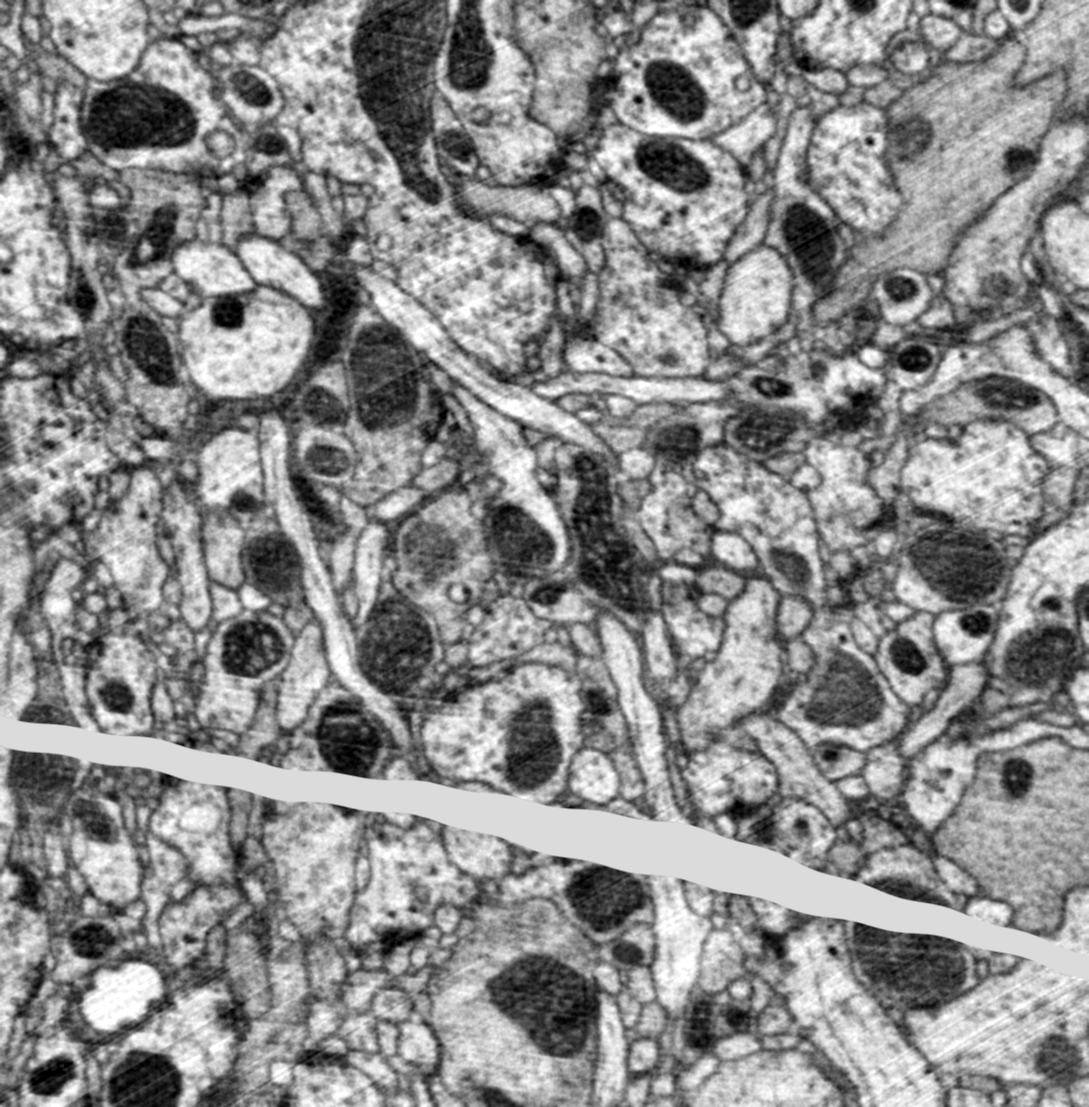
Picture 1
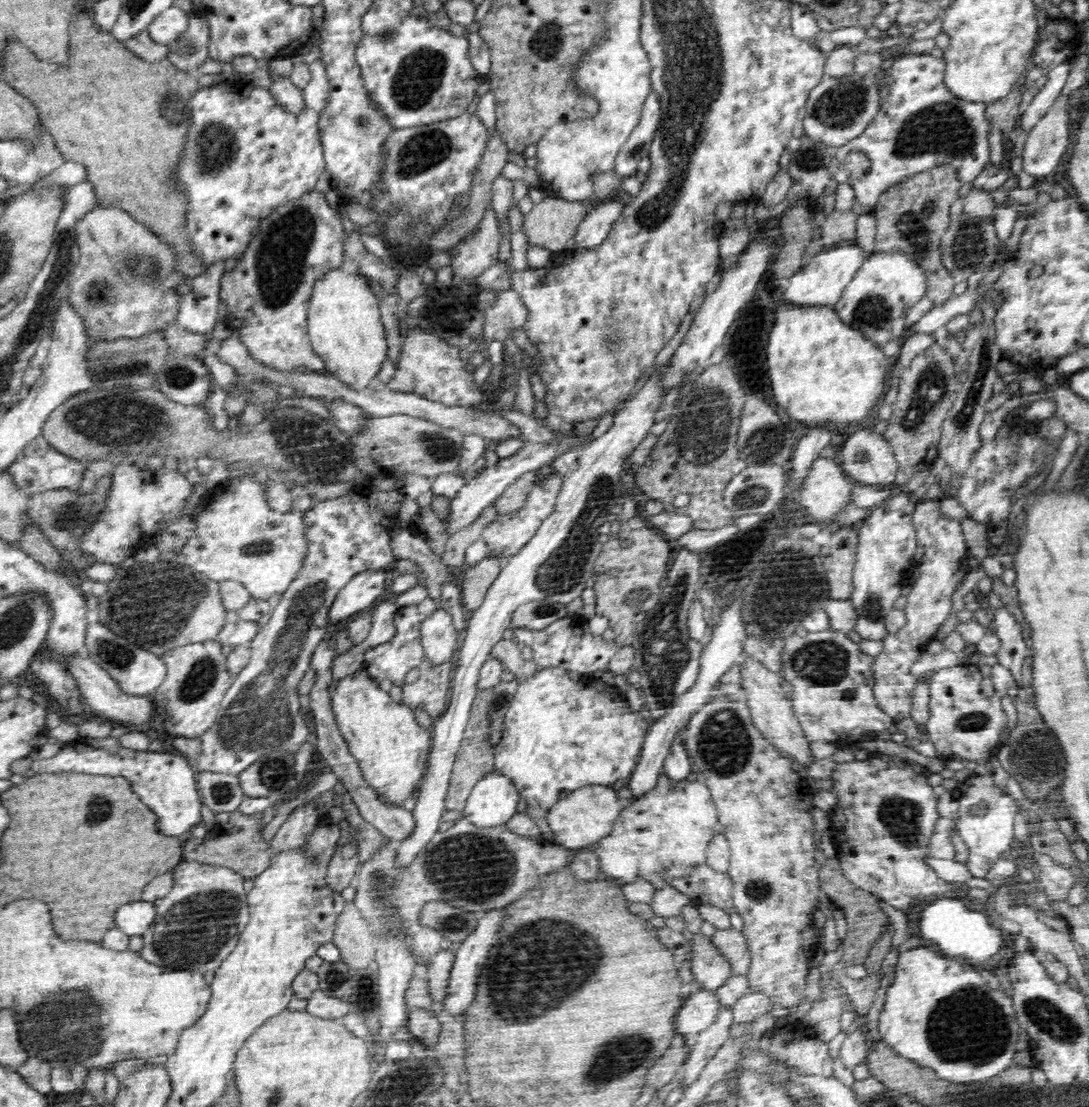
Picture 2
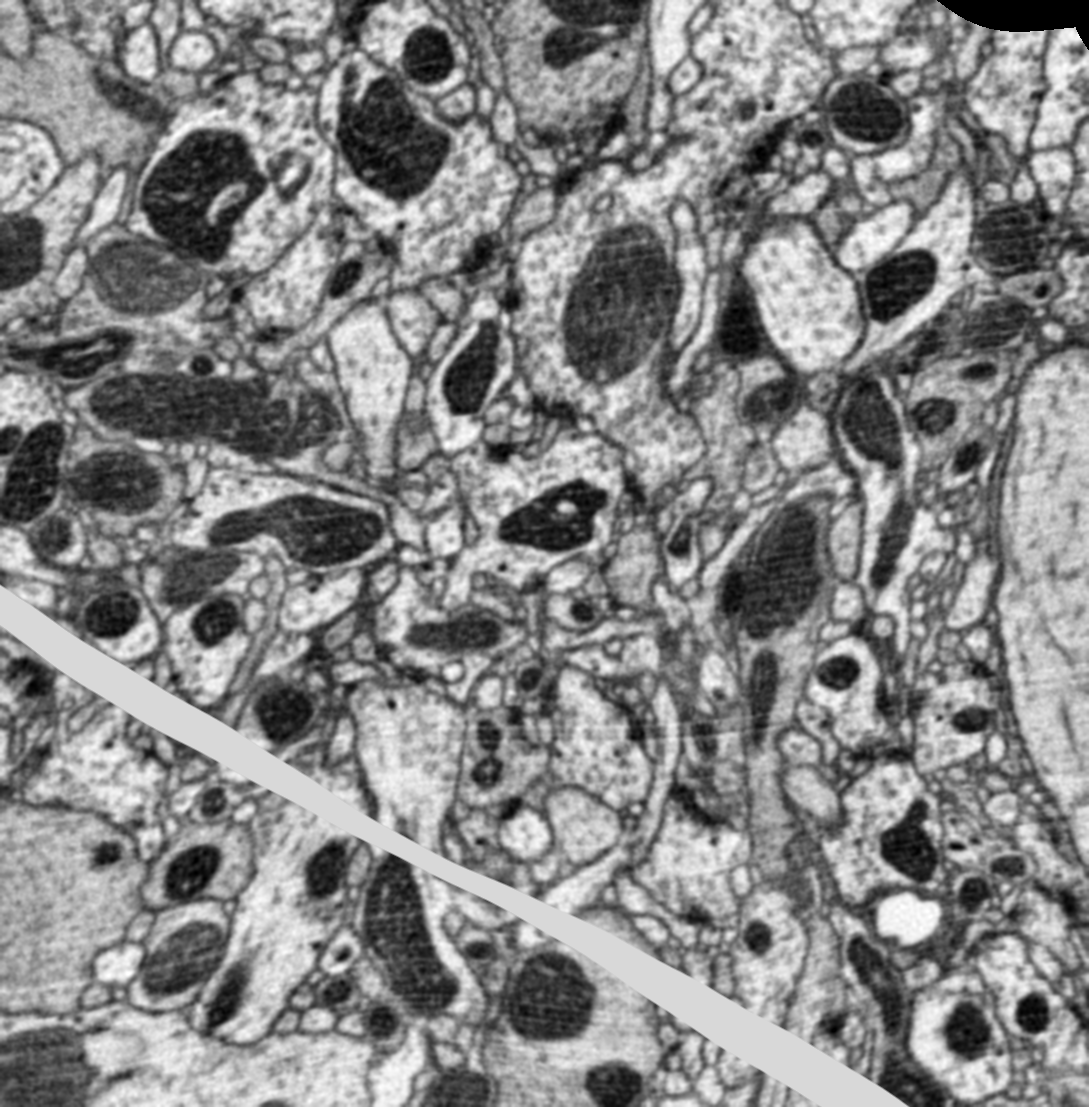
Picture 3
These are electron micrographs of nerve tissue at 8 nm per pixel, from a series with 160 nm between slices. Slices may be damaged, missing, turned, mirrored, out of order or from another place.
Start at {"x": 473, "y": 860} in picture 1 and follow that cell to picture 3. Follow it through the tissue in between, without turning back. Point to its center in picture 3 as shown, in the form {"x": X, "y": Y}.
{"x": 579, "y": 825}

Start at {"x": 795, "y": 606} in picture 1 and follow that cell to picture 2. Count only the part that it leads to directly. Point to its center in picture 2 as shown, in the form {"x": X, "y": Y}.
{"x": 394, "y": 822}

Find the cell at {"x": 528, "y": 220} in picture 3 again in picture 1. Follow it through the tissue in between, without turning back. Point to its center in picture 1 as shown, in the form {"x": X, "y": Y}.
{"x": 529, "y": 205}

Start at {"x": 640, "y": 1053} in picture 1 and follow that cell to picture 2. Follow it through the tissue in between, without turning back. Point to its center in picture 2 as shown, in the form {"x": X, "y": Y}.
{"x": 424, "y": 1025}

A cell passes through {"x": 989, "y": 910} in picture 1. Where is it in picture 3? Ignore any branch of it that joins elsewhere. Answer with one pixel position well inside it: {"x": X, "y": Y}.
{"x": 119, "y": 965}

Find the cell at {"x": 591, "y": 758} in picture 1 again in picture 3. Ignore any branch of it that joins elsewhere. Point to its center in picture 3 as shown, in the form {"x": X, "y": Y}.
{"x": 523, "y": 833}

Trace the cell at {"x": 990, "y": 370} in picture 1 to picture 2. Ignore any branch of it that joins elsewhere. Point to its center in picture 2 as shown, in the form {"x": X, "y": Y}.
{"x": 64, "y": 370}

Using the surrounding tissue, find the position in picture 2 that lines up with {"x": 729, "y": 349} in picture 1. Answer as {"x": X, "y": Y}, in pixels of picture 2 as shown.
{"x": 366, "y": 368}

